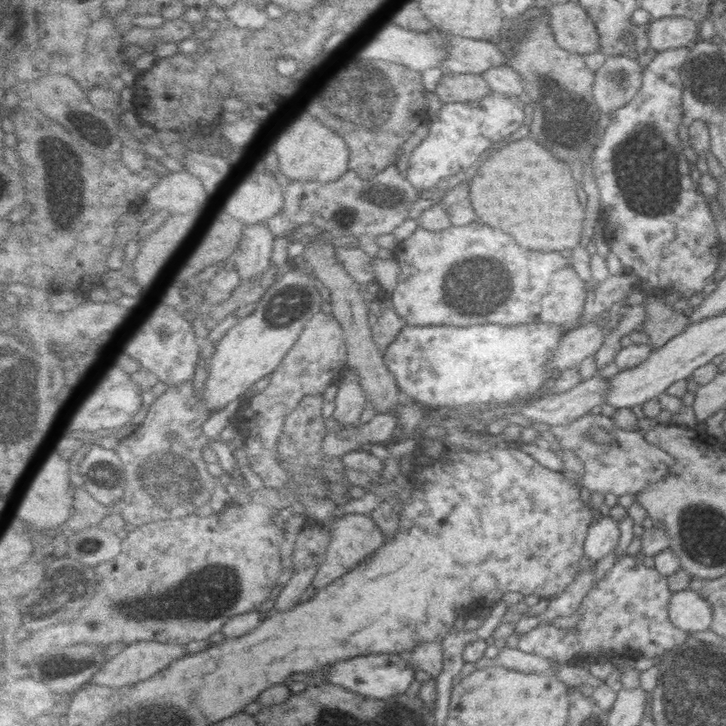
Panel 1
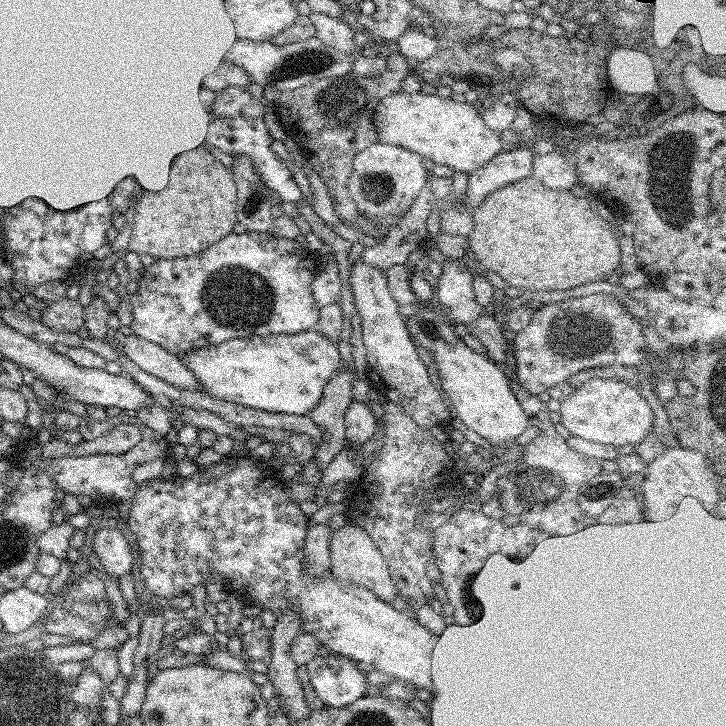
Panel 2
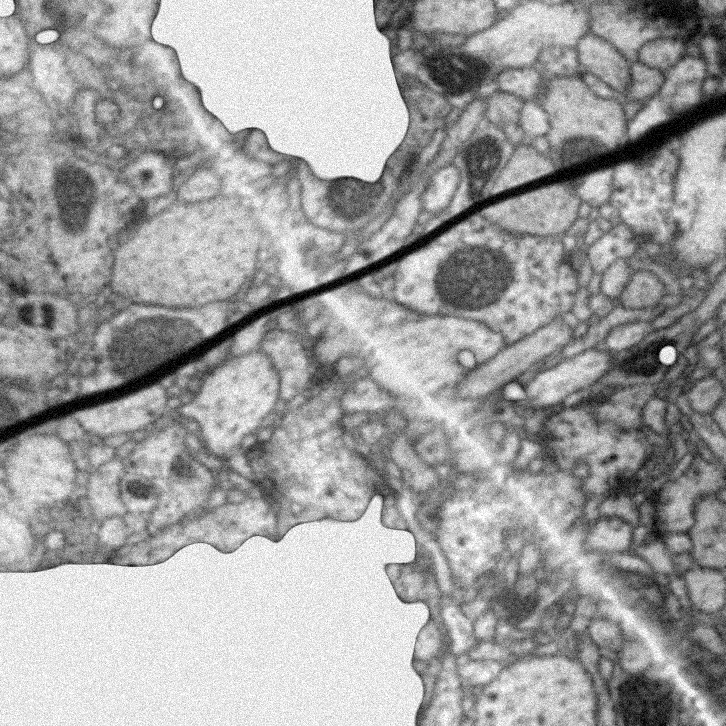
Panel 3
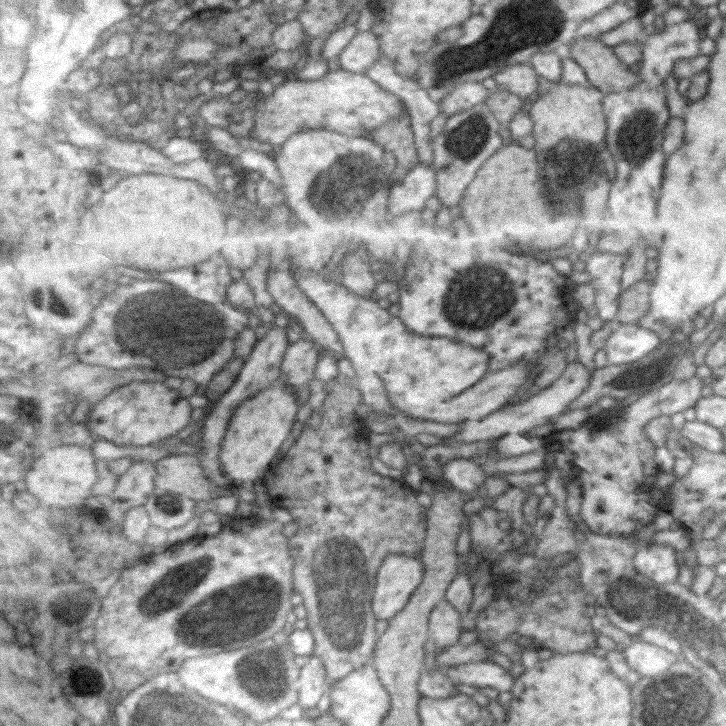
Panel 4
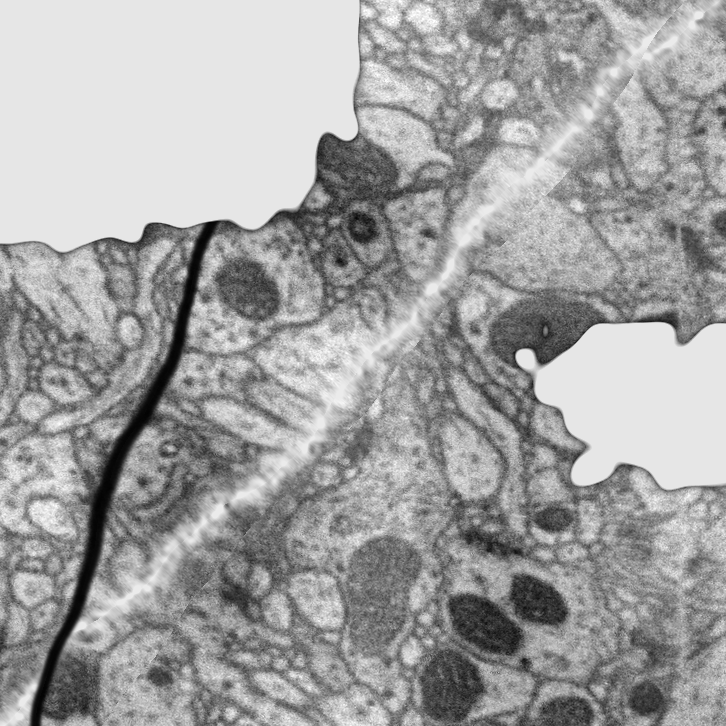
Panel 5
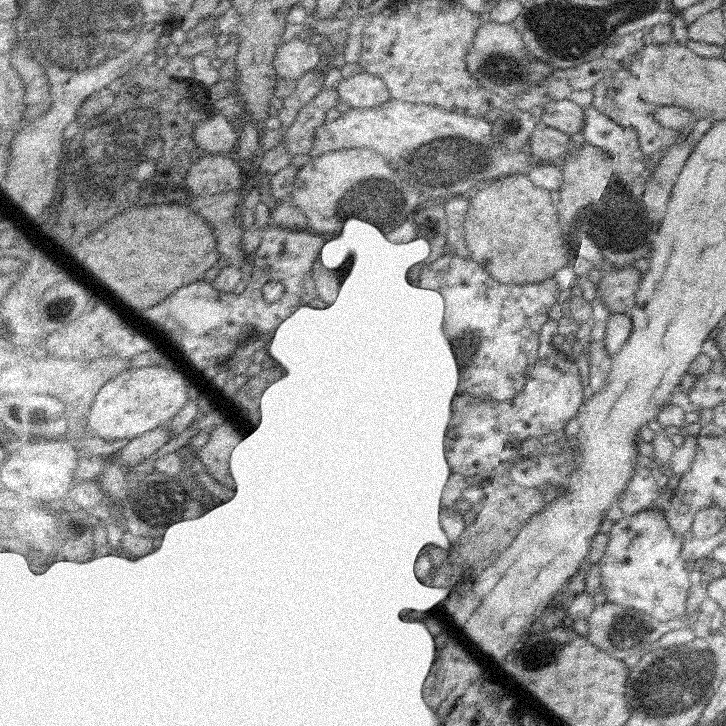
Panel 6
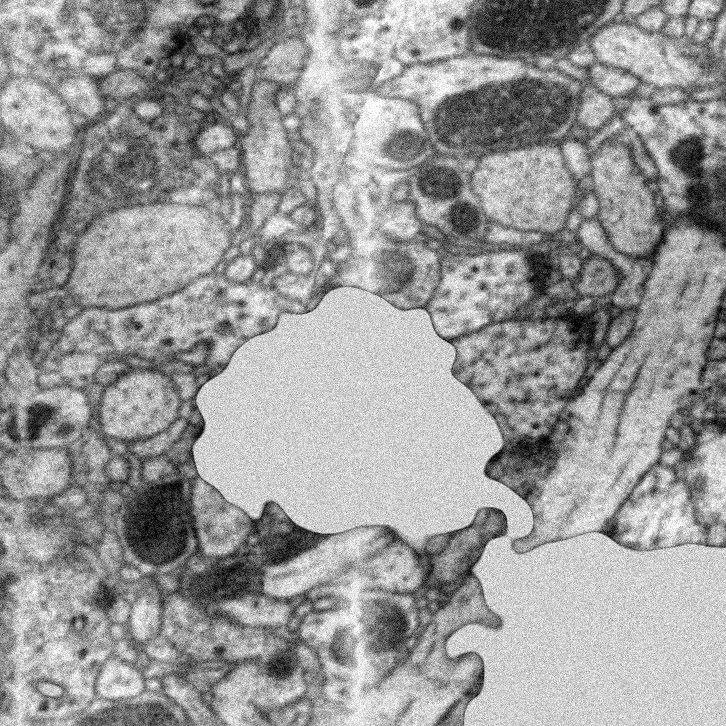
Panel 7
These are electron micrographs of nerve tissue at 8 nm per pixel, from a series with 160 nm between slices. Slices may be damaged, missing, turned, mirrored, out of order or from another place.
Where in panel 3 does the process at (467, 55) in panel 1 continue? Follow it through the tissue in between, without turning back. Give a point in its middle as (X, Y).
(524, 83)

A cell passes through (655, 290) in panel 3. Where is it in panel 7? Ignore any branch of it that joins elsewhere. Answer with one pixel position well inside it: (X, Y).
(599, 278)

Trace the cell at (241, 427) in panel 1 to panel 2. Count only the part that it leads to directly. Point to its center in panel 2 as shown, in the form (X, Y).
(393, 370)

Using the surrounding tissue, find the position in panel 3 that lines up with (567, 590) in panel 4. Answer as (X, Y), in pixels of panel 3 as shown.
(548, 581)

